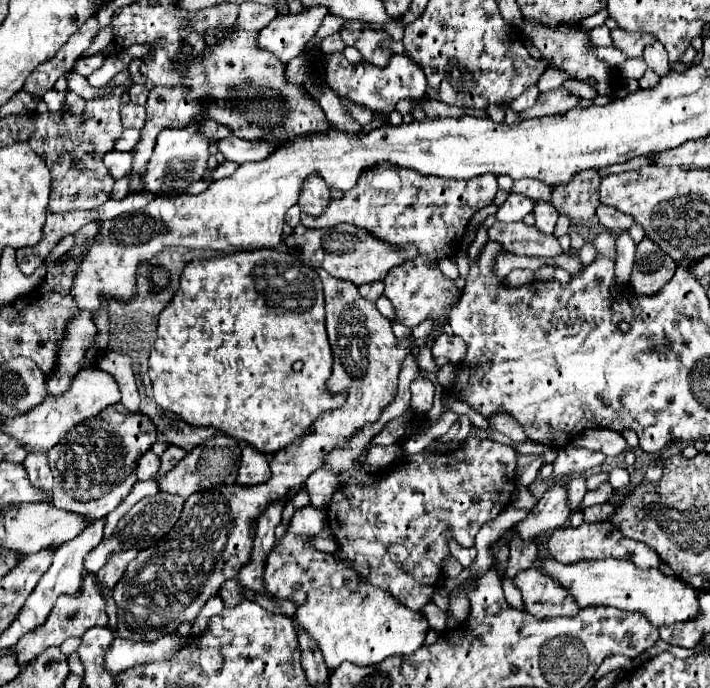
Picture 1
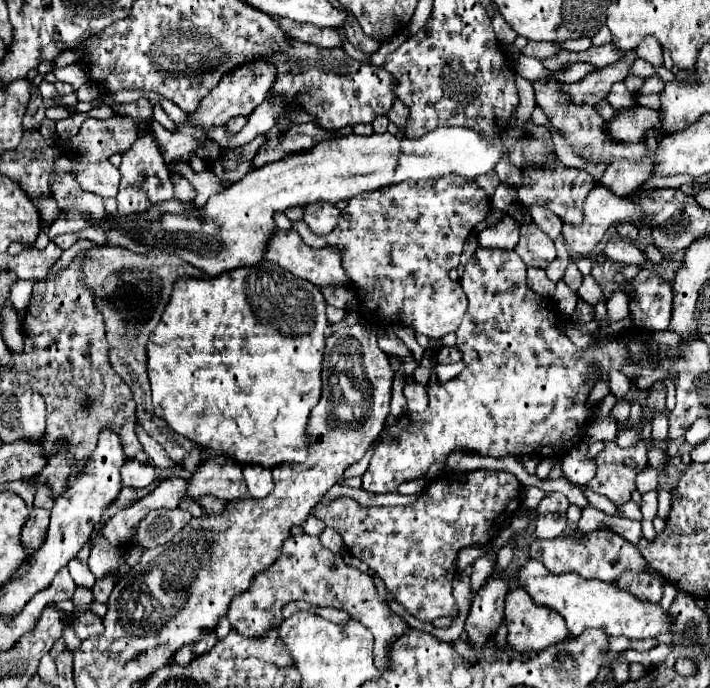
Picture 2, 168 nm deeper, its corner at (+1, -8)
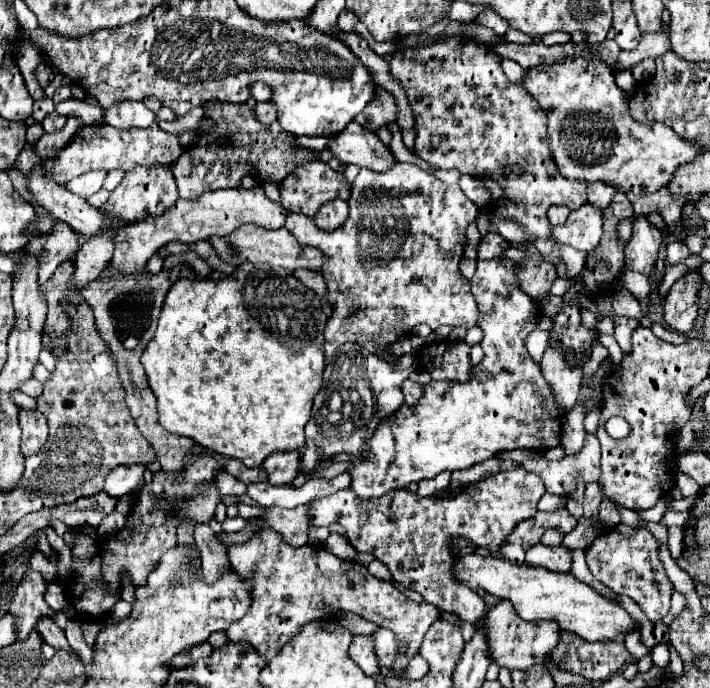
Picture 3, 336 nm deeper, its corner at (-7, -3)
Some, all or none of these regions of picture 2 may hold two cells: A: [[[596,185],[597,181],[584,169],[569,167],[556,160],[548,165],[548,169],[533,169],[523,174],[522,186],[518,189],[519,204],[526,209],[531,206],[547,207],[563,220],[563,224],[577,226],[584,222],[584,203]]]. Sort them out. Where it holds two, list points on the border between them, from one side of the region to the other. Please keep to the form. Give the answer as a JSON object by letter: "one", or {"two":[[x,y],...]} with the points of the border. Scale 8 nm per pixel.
{"A":"one"}

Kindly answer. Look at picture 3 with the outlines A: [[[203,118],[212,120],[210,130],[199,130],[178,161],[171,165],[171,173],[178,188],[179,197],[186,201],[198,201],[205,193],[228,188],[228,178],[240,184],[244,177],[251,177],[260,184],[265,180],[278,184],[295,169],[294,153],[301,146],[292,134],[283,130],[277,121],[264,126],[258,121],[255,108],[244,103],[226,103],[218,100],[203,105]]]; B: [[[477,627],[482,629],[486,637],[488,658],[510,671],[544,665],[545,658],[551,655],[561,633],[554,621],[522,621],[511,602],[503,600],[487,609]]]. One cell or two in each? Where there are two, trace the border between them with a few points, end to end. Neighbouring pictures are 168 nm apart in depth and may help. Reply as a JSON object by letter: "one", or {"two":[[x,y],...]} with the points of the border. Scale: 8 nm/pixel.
{"A":"one","B":"one"}

